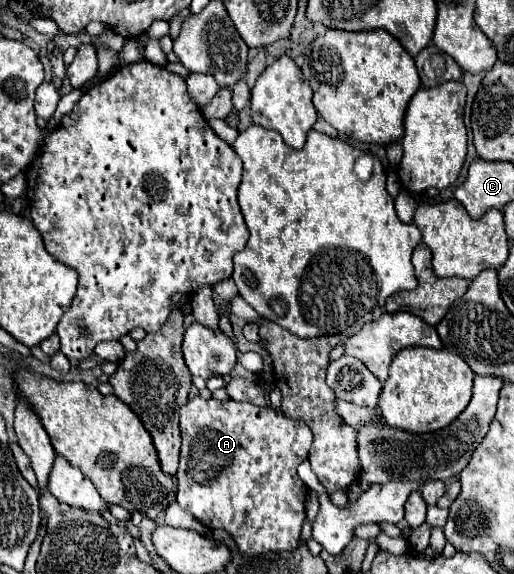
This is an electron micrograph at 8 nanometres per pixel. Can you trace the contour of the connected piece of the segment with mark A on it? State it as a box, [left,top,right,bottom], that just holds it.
[177,398,313,556]

